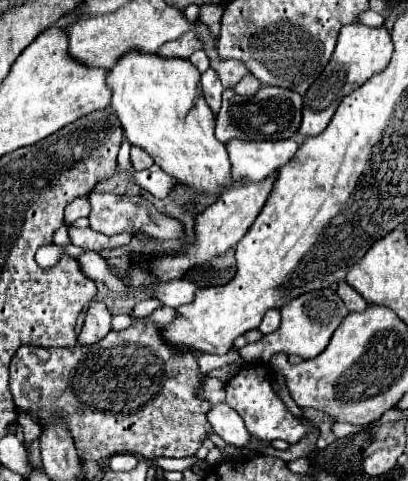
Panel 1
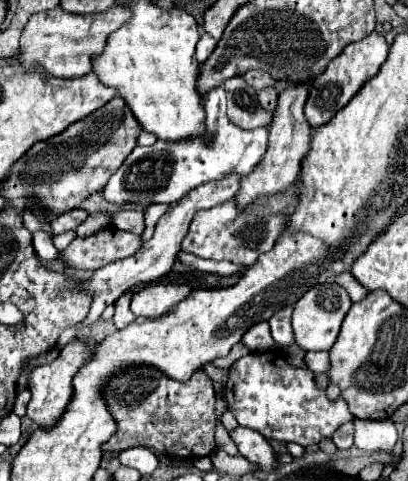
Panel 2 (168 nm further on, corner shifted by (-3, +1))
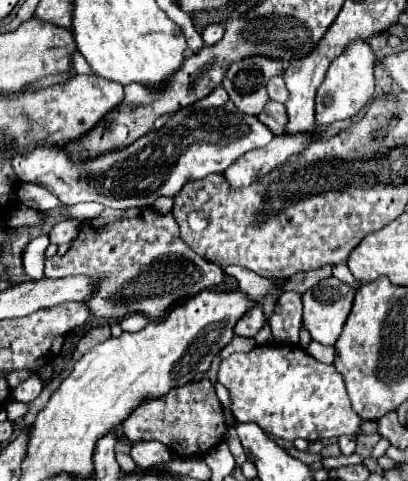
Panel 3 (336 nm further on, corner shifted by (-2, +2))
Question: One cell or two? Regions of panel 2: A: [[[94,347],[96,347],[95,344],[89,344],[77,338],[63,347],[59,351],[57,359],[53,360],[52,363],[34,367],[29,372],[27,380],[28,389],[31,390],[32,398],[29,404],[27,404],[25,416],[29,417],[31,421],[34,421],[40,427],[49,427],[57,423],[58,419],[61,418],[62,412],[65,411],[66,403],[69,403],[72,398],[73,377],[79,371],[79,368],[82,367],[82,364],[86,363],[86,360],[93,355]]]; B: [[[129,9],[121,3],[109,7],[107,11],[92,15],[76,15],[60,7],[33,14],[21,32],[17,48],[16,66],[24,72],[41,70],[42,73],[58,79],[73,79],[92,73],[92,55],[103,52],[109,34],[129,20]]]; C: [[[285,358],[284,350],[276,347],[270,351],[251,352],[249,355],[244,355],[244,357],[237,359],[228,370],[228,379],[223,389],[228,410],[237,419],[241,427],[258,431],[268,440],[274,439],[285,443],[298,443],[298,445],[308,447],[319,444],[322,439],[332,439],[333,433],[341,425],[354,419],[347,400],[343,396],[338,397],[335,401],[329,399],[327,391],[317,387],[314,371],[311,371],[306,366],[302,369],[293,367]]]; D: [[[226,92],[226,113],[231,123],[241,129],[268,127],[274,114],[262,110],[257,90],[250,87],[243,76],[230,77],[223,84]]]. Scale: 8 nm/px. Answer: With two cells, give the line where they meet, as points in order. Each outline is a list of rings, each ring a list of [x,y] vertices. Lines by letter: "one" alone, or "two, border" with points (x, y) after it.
A: one
B: one
C: one
D: one

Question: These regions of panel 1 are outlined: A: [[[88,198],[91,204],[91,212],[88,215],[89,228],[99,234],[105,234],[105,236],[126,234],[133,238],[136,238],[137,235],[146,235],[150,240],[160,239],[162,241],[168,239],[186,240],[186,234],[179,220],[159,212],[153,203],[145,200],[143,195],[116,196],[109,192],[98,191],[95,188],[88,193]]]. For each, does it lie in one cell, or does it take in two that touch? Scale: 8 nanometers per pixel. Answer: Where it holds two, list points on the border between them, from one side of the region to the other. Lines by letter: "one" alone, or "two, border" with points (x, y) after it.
A: one

